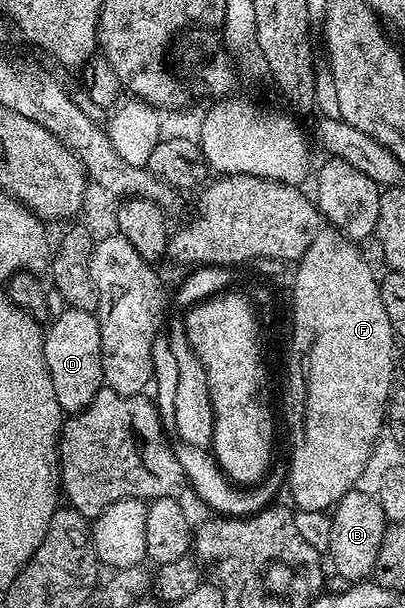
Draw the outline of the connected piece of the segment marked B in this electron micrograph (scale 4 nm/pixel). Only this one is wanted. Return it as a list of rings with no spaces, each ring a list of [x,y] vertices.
[[[362,488],[350,490],[334,506],[331,514],[331,535],[329,536],[330,569],[345,576],[352,584],[370,579],[375,572],[377,552],[381,552],[381,540],[389,523],[374,493],[366,494]]]

